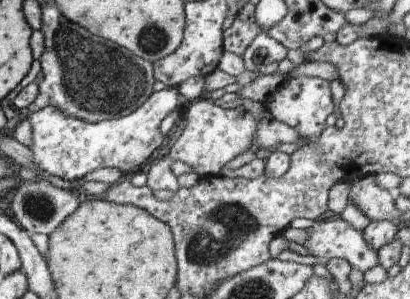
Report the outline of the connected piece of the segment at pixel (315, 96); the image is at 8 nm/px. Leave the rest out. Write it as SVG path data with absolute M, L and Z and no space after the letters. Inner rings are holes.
M316 77L286 79L280 87L269 95L265 102L268 119L276 120L278 124L287 124L296 129L301 138L300 144L316 142L327 127L326 118L331 114L337 114L337 101L332 97L330 84L330 82Z

